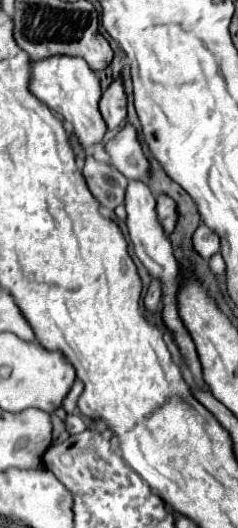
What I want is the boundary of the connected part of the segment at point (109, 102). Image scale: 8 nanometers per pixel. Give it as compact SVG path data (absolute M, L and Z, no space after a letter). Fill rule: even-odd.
M119 75L105 91L99 103L99 109L103 113L103 119L107 121L109 133L106 138L110 139L123 129L123 121L127 119L127 109L125 109L125 89L123 89L123 77Z

